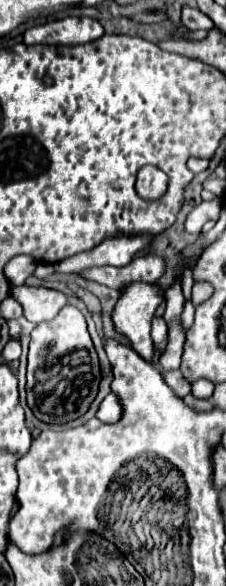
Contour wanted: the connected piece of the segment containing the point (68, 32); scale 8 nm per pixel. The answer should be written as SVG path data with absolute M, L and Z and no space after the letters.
M65 17L51 23L31 27L23 33L25 45L77 45L91 43L102 37L105 30L98 20L91 17Z

